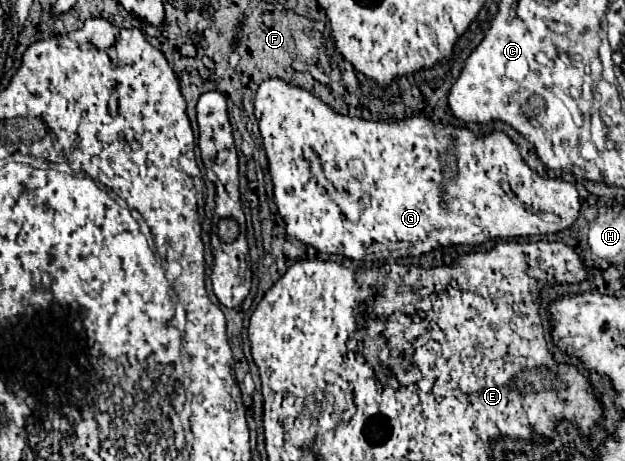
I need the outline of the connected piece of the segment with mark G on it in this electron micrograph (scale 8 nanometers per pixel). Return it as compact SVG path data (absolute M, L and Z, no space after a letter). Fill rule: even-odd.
M270 78L266 82L260 84L256 98L254 98L254 114L260 126L260 134L262 134L262 142L264 142L264 152L268 158L268 166L270 166L270 180L274 184L274 204L278 208L278 214L282 216L284 224L286 224L286 234L302 244L314 246L318 252L324 254L336 254L336 256L344 256L350 260L370 260L386 261L388 259L397 260L404 256L414 258L414 256L424 256L430 254L434 250L446 250L450 246L480 246L488 240L498 240L498 238L518 238L518 236L548 236L548 234L556 234L560 230L570 228L576 218L580 215L581 201L574 184L564 182L564 180L550 180L550 178L542 178L536 172L532 172L526 162L520 158L518 146L502 132L490 132L486 138L478 138L474 136L468 128L454 128L454 126L440 126L434 124L428 118L410 118L404 122L370 122L370 120L360 120L360 118L350 118L350 116L340 116L336 114L330 106L326 106L322 100L318 100L314 94L294 86L294 84L286 84L278 78ZM310 148L322 164L322 172L326 176L326 180L334 186L334 190L342 192L344 196L348 196L348 200L360 204L360 216L356 222L348 222L348 218L344 214L340 214L336 202L332 200L332 196L328 194L326 188L322 188L314 176L308 170L308 164L302 156L302 150ZM354 162L360 162L360 168L354 166Z

